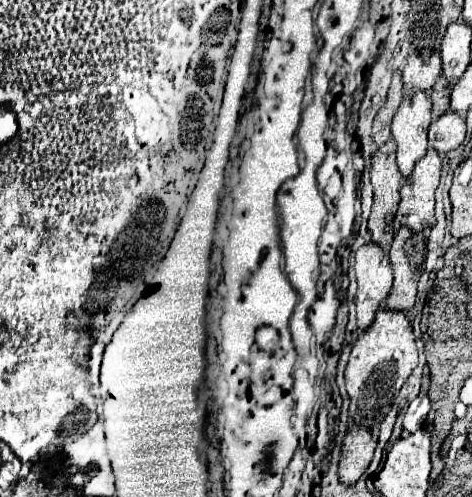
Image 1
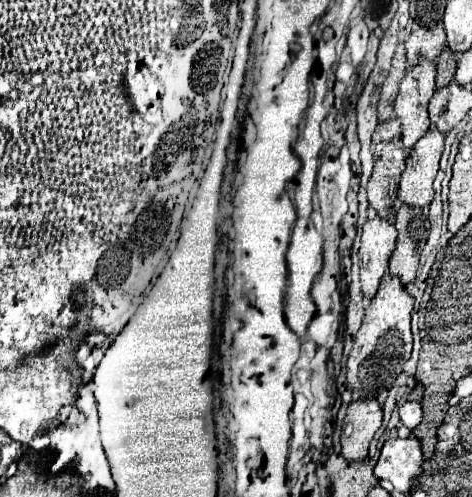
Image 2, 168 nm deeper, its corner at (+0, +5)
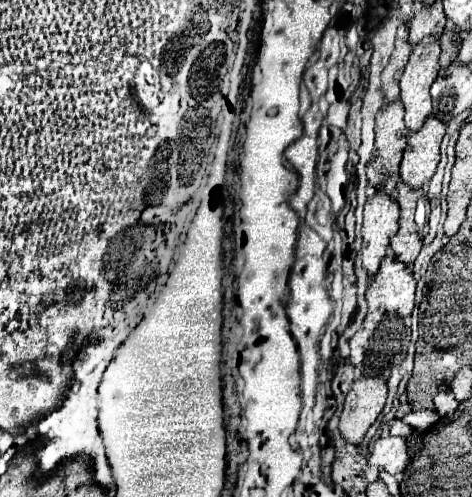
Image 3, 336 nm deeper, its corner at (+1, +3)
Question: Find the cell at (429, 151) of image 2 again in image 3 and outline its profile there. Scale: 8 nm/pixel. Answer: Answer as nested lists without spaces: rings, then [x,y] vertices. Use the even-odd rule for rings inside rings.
[[[428,118],[418,132],[412,132],[404,158],[400,164],[400,178],[412,188],[424,188],[436,172],[440,162],[440,142],[444,138],[446,124]]]

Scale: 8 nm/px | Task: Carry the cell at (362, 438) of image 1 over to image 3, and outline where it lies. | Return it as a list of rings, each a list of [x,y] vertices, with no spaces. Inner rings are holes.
[[[358,378],[346,396],[340,434],[348,444],[360,444],[386,404],[386,384],[380,378]]]

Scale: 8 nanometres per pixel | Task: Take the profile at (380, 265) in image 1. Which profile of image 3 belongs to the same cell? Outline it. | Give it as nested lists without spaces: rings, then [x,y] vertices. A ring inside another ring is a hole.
[[[376,192],[364,208],[362,224],[362,268],[374,276],[386,256],[386,248],[398,230],[398,204],[384,194]]]

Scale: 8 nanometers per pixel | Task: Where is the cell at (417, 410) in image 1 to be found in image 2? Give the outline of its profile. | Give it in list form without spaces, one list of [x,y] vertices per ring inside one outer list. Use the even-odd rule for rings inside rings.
[[[405,402],[405,404],[399,408],[399,416],[401,416],[401,422],[403,422],[409,430],[413,430],[413,428],[421,422],[421,418],[423,418],[421,404],[417,404],[417,402]]]

